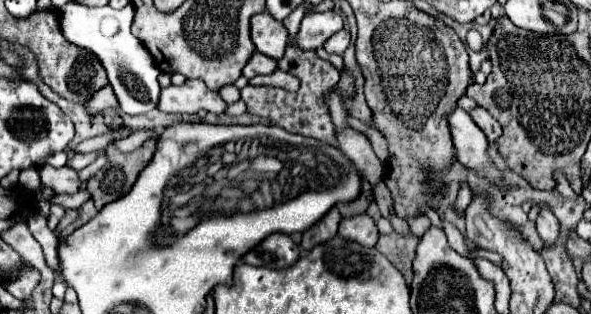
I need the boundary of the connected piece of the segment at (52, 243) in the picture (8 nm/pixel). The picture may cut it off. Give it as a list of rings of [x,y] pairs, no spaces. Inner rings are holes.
[[[28,217],[26,223],[28,223],[28,227],[30,227],[34,239],[42,245],[42,249],[44,249],[44,257],[46,257],[46,263],[48,263],[52,269],[56,269],[56,263],[58,263],[58,259],[56,259],[58,239],[56,239],[54,231],[48,227],[46,217]]]

